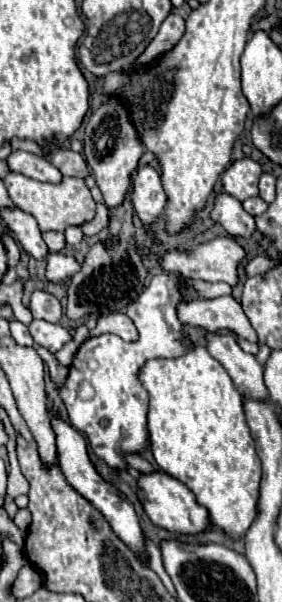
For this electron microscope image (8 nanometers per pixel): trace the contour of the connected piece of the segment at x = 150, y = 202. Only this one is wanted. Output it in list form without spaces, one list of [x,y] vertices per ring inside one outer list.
[[[151,166],[139,168],[133,182],[133,208],[143,222],[153,222],[165,208],[165,190],[159,172]]]

